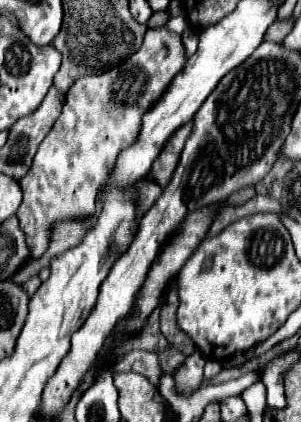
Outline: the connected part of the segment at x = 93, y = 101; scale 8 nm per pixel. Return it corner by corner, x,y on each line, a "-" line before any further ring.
165,27
149,29
141,49
131,55
131,59
101,75
77,79
67,91
59,119
41,141
31,169
19,181
23,203
17,217
33,257
45,253
53,223
95,213
95,195
103,185
103,179
107,179
115,155
135,139
143,111
163,95
167,83
183,69
183,63
187,63
187,57
181,37
169,33

